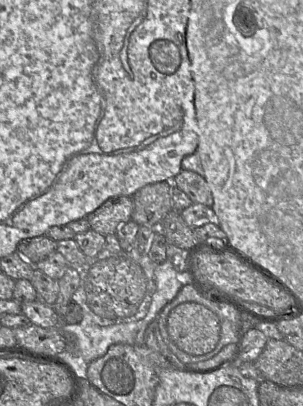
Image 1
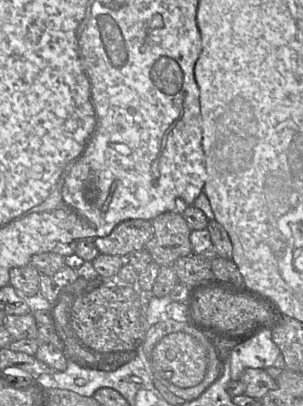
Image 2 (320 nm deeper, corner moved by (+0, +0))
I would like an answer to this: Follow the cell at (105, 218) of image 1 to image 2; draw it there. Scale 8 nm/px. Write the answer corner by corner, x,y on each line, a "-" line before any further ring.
131,219
118,224
108,236
94,238
94,243
100,253
126,256
145,249
153,234
151,220

